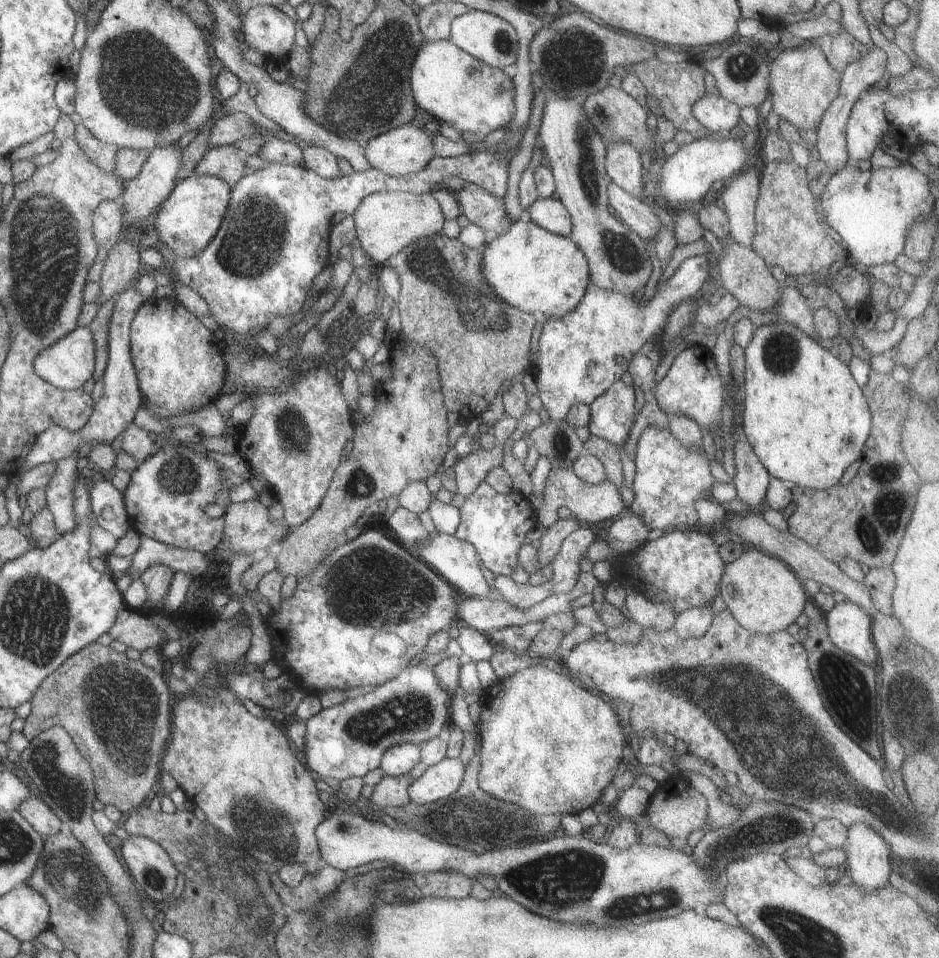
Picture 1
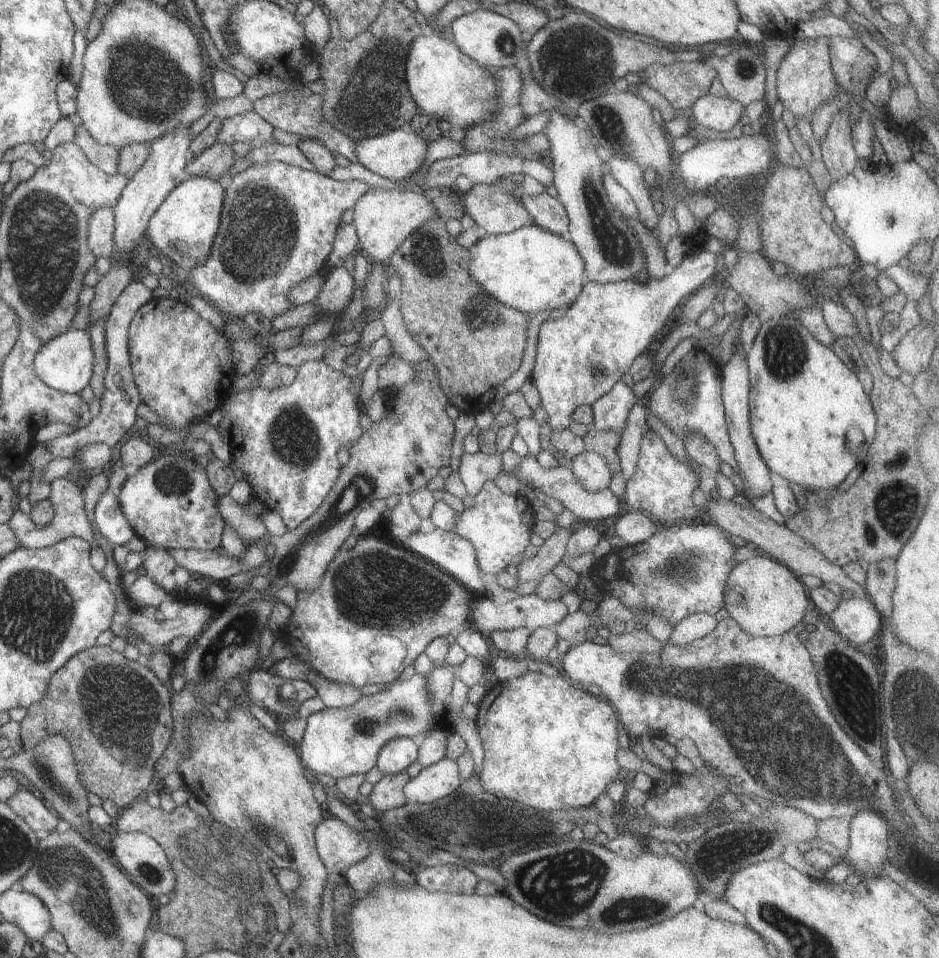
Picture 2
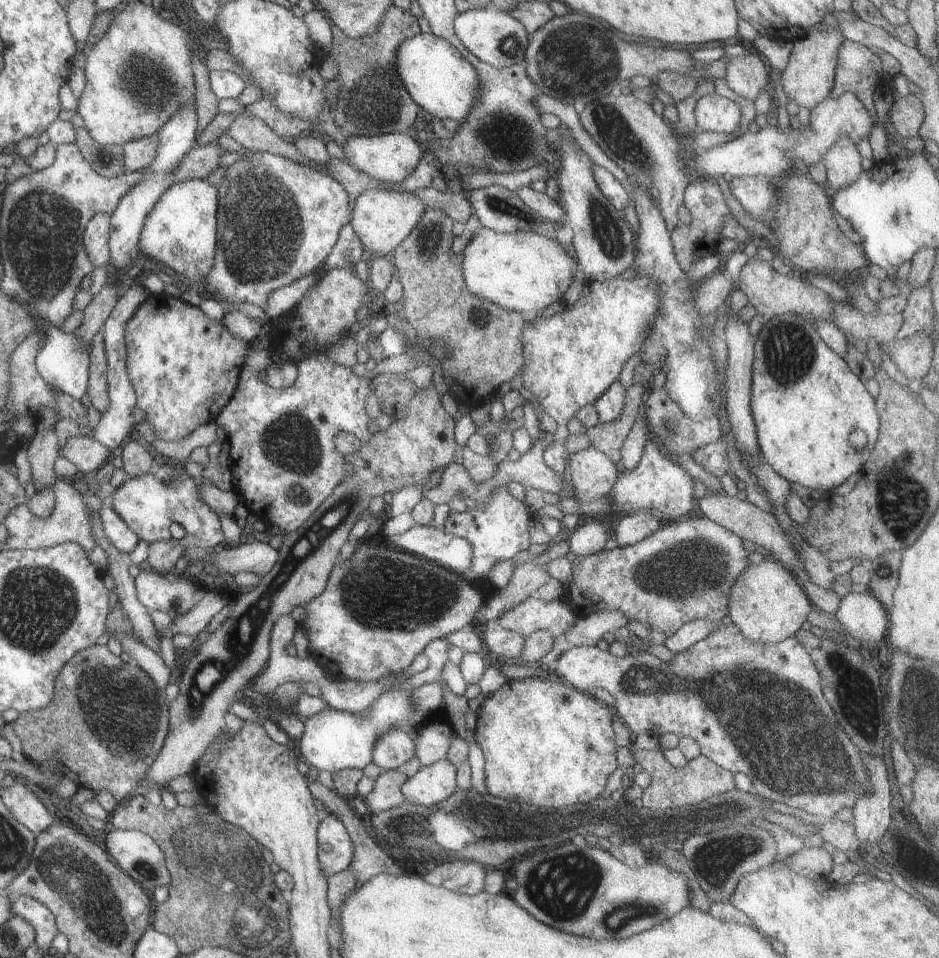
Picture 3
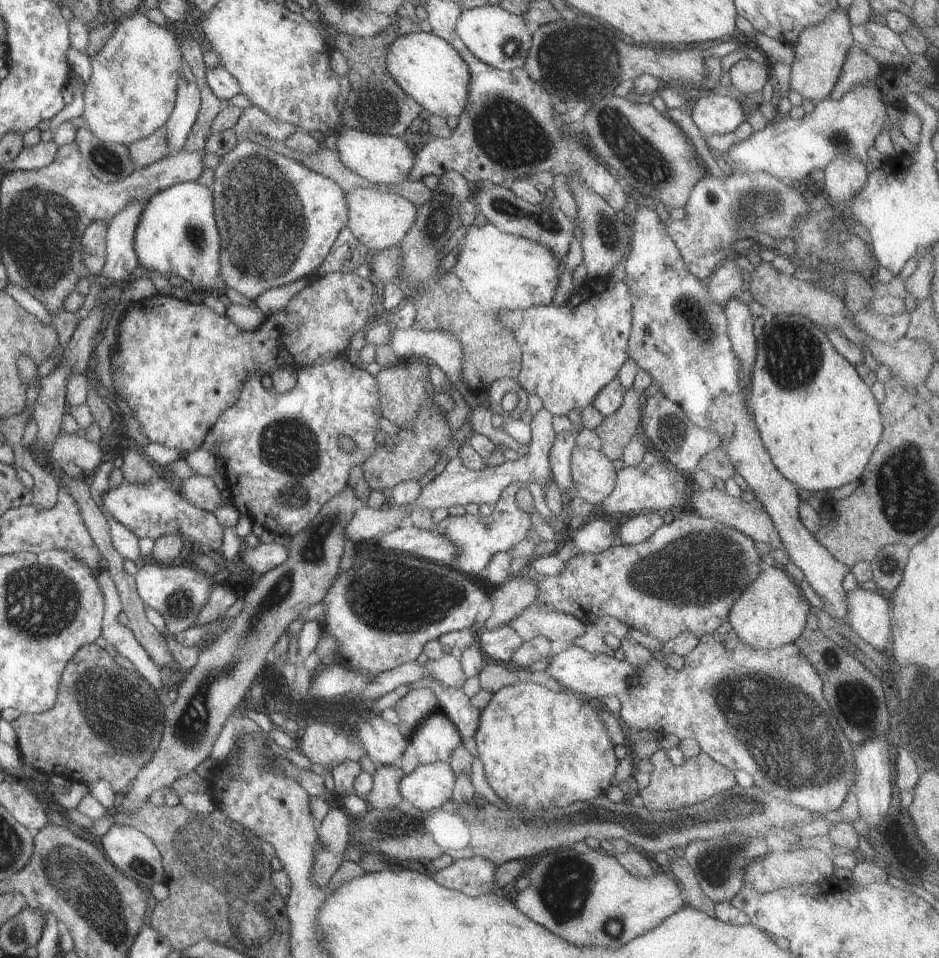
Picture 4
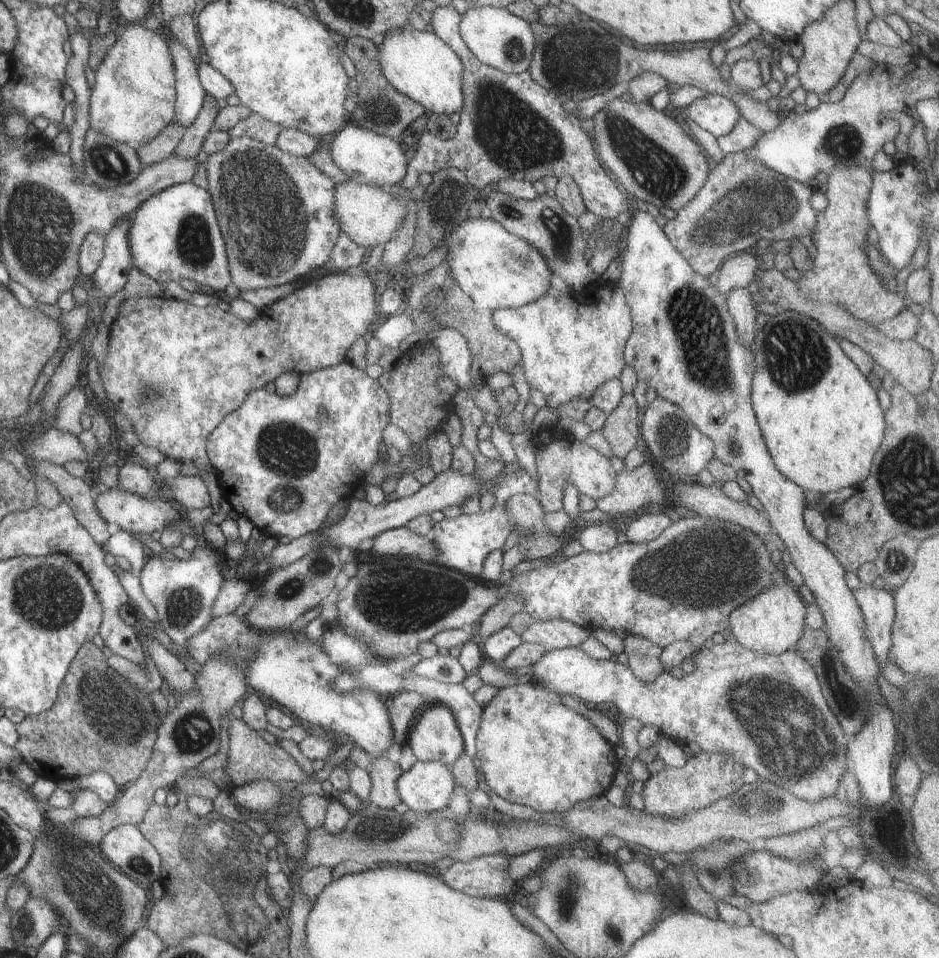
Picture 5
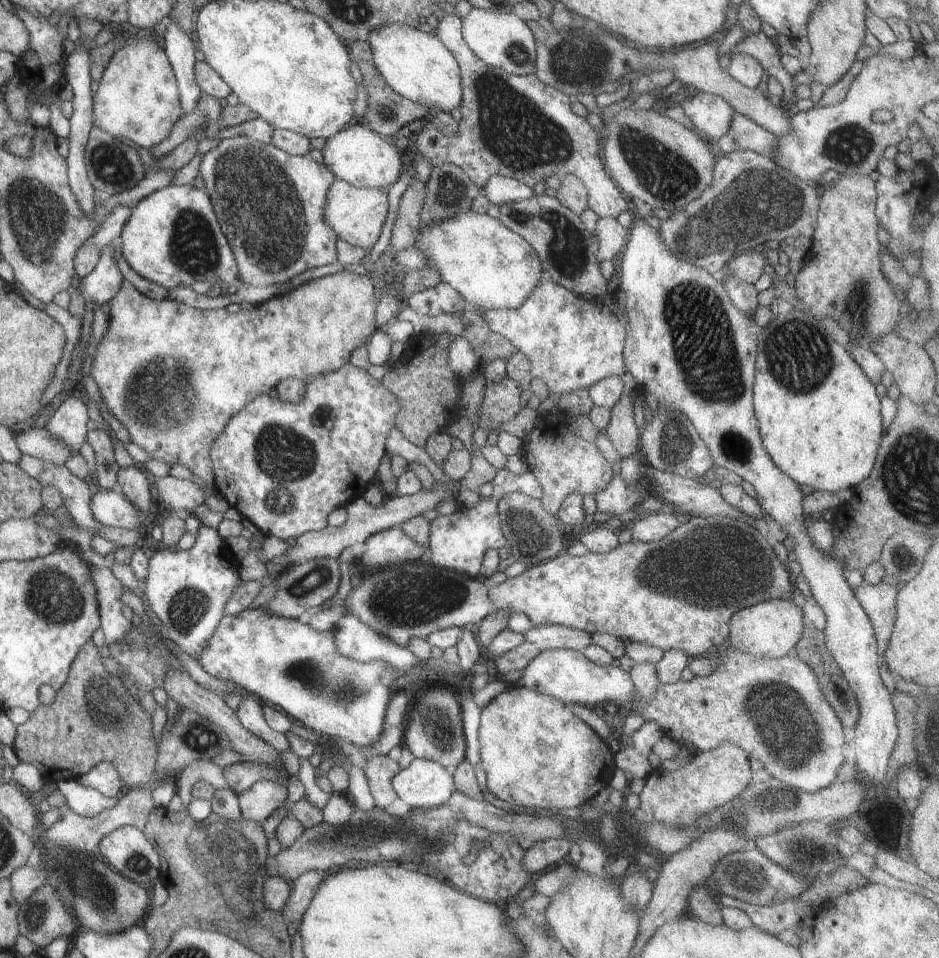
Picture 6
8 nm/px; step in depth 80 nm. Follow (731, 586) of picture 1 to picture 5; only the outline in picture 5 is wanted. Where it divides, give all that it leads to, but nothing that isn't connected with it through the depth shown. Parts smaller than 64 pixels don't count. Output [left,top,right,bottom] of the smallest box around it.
[729,567,806,655]

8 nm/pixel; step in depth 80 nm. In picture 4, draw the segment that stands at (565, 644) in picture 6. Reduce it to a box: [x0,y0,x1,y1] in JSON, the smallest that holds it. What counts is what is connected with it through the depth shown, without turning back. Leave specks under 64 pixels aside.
[508,604,586,644]

